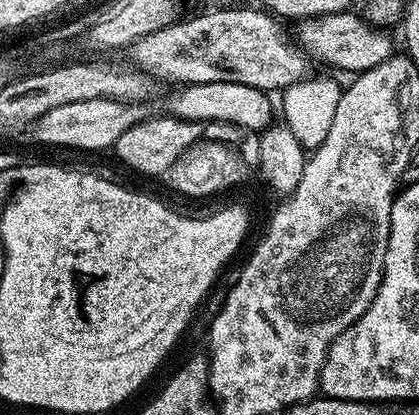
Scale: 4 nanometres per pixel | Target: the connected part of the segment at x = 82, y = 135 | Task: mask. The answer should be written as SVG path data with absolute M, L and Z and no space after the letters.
M123 99L75 101L75 105L59 105L59 109L51 109L51 113L32 124L31 131L39 142L50 143L53 147L78 147L81 151L101 151L104 147L112 148L124 131L146 118L145 109L140 103L130 103Z

